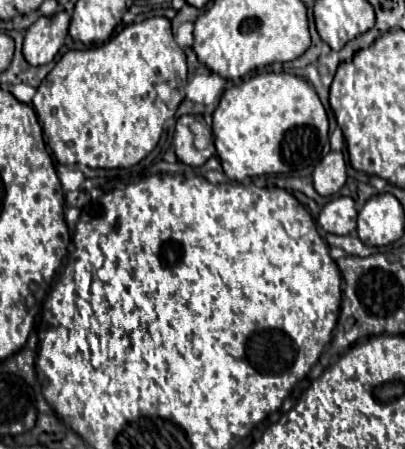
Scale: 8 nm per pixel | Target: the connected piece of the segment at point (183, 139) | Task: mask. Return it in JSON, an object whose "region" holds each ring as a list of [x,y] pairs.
{"region":[[[182,115],[176,123],[176,133],[174,133],[174,151],[178,155],[178,159],[186,165],[192,165],[192,167],[200,167],[208,161],[208,157],[214,153],[214,147],[212,149],[202,149],[198,151],[194,147],[194,135],[190,131],[190,125],[194,123],[194,117],[192,115]]]}

